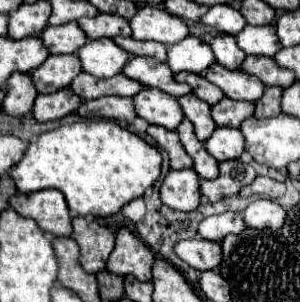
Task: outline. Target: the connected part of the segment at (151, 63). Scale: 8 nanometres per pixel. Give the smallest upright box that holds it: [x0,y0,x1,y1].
[124,58,192,98]

